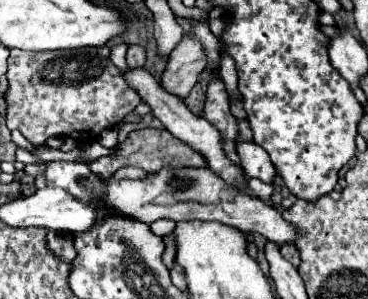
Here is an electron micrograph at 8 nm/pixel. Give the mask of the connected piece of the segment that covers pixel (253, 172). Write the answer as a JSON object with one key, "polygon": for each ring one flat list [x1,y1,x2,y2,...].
{"polygon":[[238,143,238,155,242,161,242,169,248,177,256,177,268,185,274,183,276,169,270,157,256,143]]}

